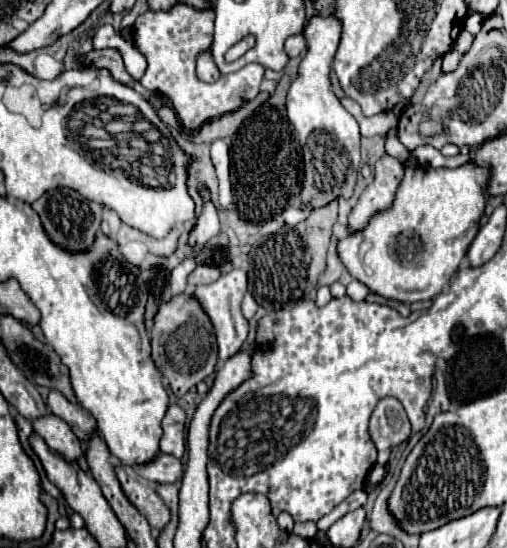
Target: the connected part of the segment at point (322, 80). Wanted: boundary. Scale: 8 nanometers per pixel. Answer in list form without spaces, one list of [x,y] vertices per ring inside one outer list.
[[[313,17],[303,31],[309,51],[301,61],[299,77],[291,83],[287,93],[287,115],[297,133],[303,151],[305,181],[301,185],[297,203],[301,209],[307,205],[311,211],[329,205],[335,199],[349,199],[361,173],[359,167],[359,125],[355,117],[343,109],[337,95],[331,91],[329,71],[341,37],[341,23],[329,17]]]

